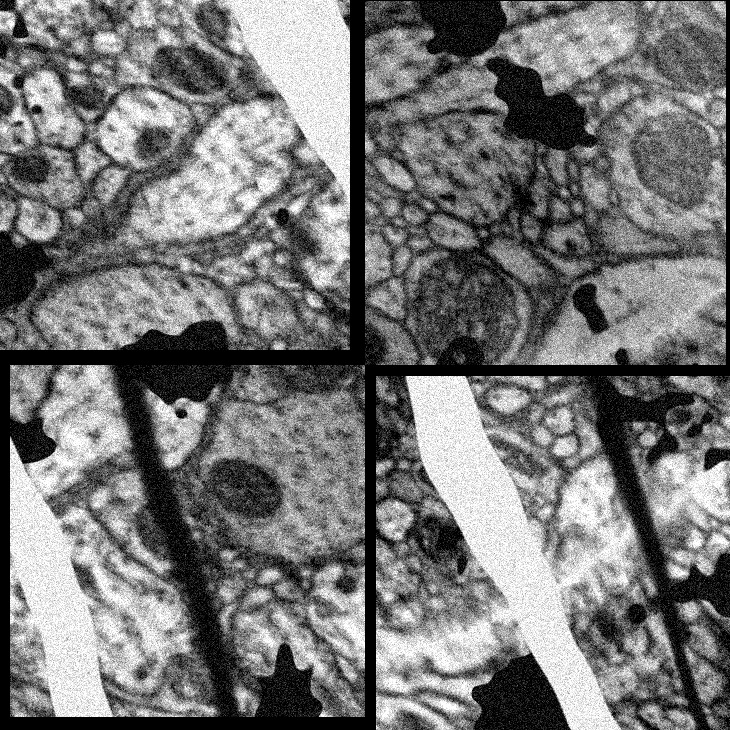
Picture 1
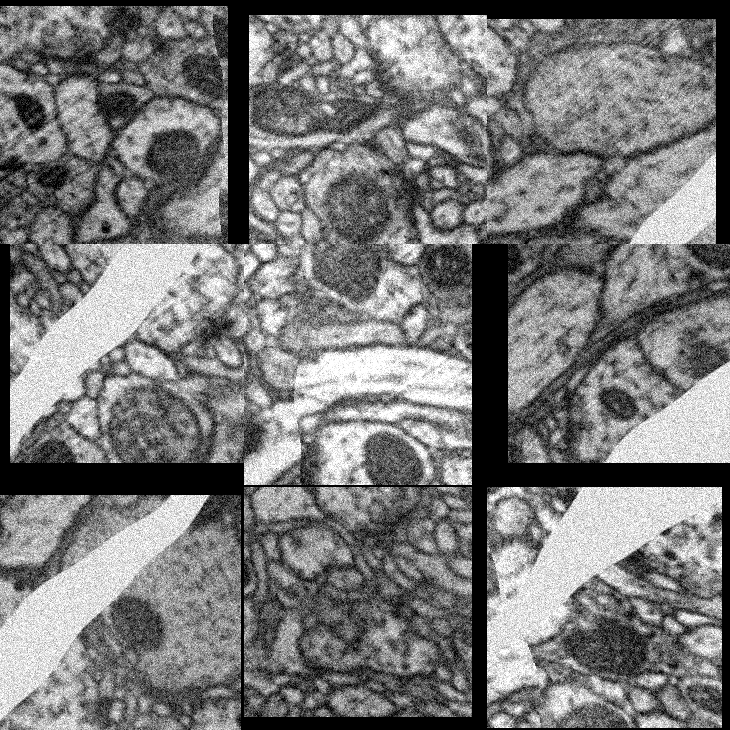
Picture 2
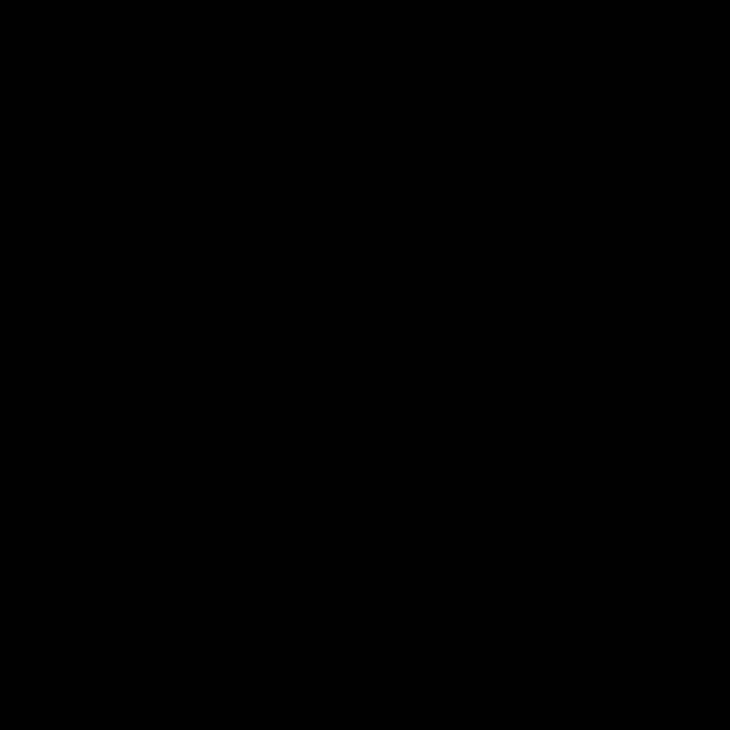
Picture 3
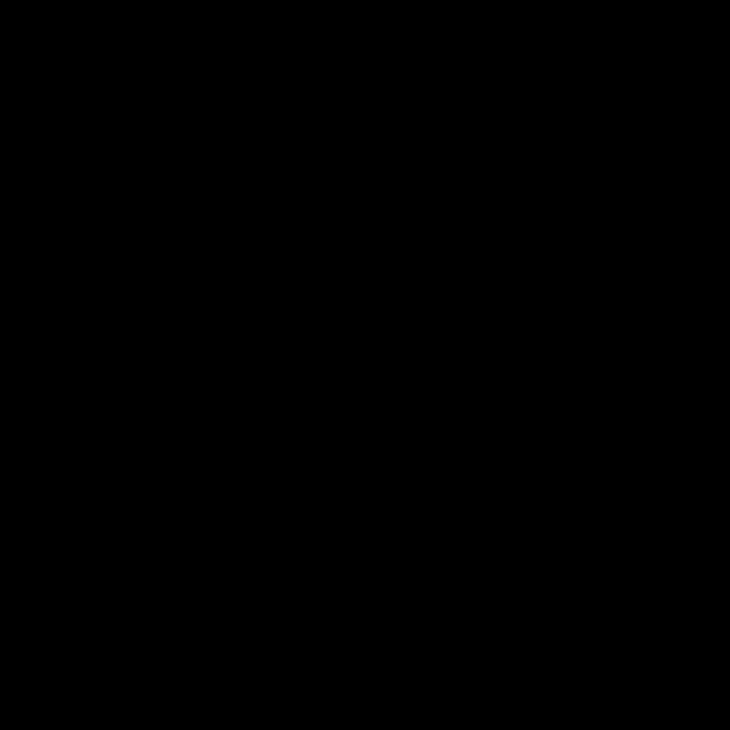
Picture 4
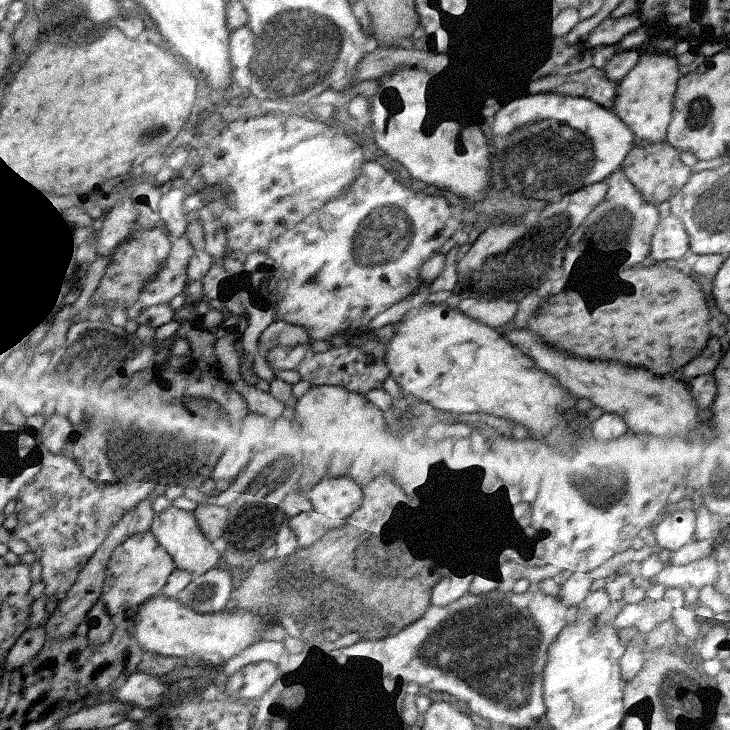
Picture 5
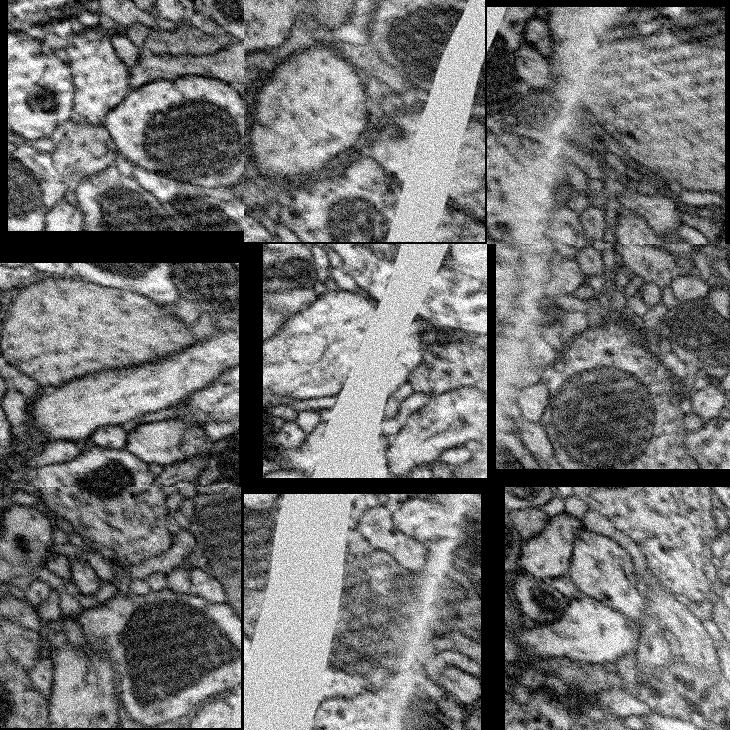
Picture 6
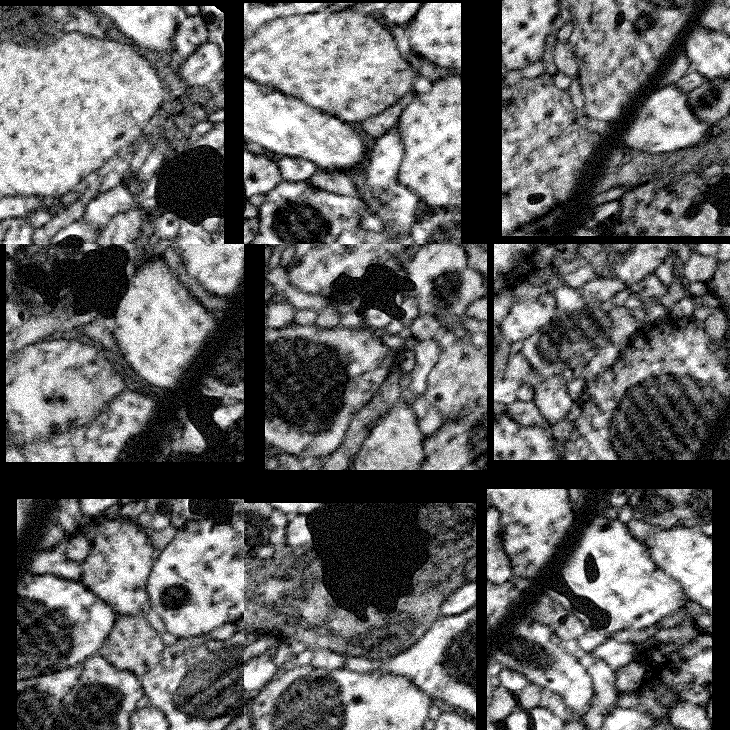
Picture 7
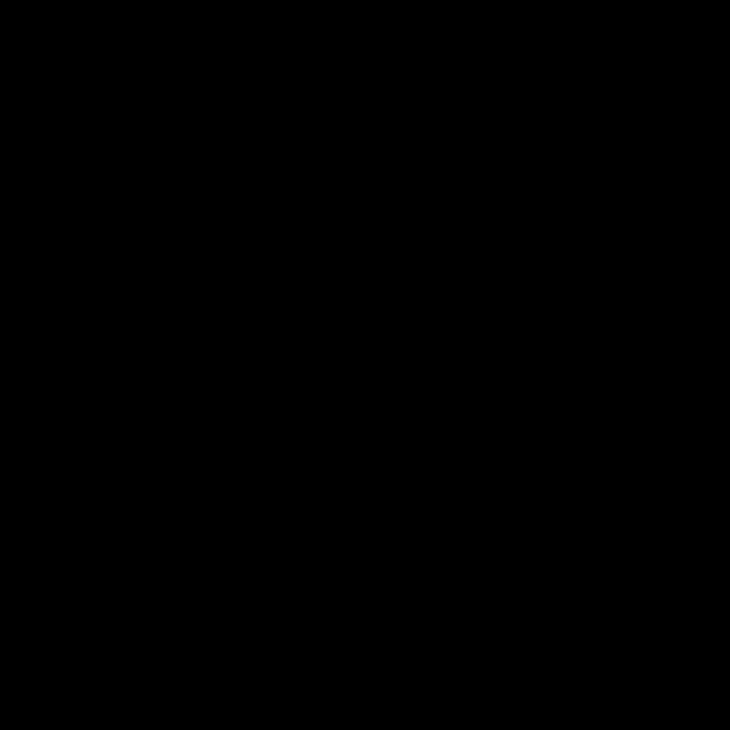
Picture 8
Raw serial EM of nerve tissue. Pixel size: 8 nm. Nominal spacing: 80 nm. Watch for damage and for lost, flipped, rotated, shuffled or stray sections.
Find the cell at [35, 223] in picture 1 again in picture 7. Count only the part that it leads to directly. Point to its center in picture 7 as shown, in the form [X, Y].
[147, 725]

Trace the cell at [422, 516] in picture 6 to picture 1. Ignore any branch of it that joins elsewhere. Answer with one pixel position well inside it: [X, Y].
[393, 518]

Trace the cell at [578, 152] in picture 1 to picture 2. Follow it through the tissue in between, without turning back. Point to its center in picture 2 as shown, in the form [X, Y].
[274, 280]

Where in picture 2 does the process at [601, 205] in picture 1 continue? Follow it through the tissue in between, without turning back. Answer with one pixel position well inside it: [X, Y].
[273, 318]

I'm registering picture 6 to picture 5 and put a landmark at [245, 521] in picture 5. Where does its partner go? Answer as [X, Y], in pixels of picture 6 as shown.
[470, 530]

